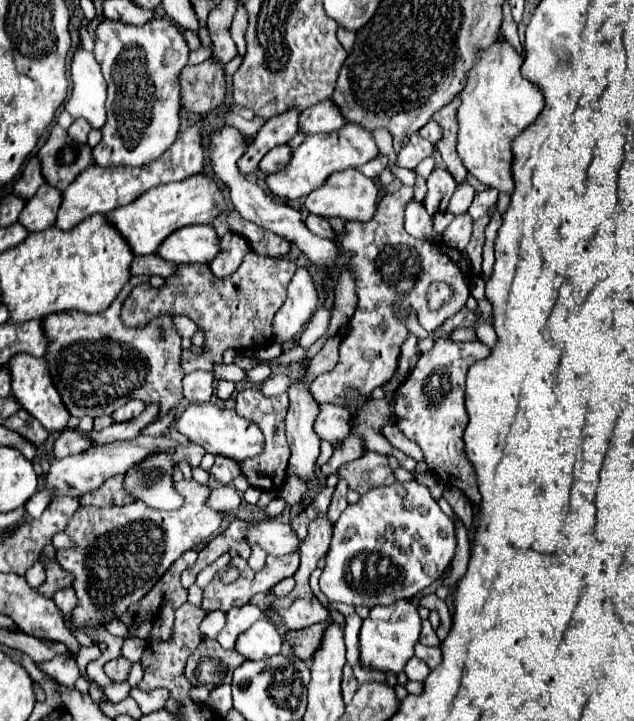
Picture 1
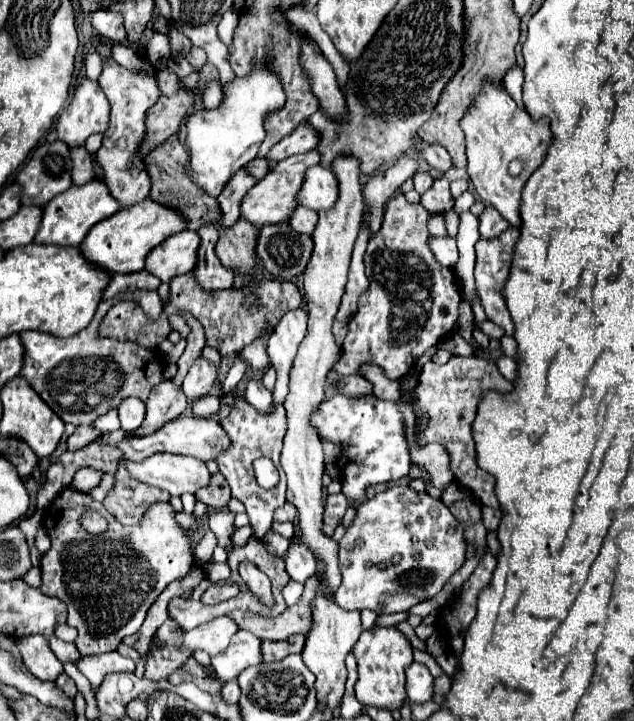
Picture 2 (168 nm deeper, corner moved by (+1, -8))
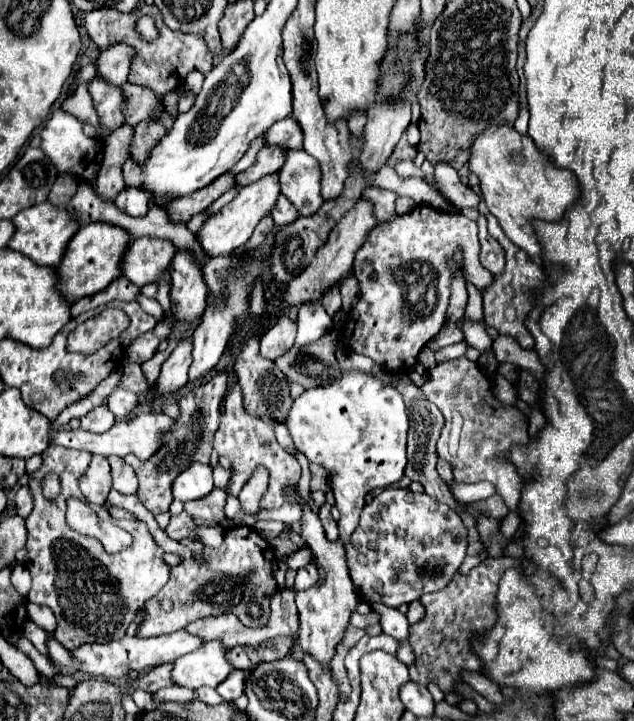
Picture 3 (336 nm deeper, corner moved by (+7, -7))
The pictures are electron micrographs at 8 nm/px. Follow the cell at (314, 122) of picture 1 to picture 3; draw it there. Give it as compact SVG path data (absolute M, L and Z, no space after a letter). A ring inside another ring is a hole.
M277 144L263 146L257 154L255 164L251 168L247 168L245 172L237 174L237 184L247 186L247 184L259 180L261 176L265 176L269 172L277 172L283 166L285 158L287 158L287 148L285 146L277 146Z

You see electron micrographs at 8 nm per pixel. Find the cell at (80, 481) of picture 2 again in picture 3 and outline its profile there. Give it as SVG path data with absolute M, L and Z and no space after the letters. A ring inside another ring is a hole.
M93 456L89 468L79 480L79 488L91 504L103 504L111 490L111 466L105 456Z

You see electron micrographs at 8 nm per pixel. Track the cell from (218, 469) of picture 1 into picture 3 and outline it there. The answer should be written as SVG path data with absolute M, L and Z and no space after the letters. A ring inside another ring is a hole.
M213 488L213 492L209 496L205 496L201 500L189 500L189 502L185 502L185 510L193 518L221 522L225 518L225 512L223 512L225 500L227 500L227 494L221 488Z

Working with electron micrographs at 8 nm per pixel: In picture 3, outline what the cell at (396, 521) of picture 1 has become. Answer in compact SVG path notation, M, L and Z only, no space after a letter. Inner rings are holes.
M385 488L377 494L361 512L359 528L351 534L345 544L345 560L349 576L353 580L355 594L371 602L383 602L389 608L399 608L401 604L411 604L427 592L437 592L453 578L455 570L461 566L467 550L467 528L459 514L455 514L447 504L433 500L425 492L411 492L409 488Z

